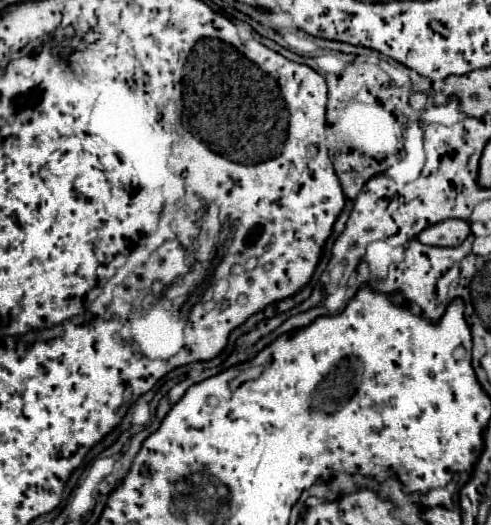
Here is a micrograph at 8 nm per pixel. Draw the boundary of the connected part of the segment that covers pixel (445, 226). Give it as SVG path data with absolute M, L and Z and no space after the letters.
M446 219L446 221L440 221L438 225L426 227L418 235L418 241L424 245L434 245L434 247L456 247L468 235L470 235L470 225L466 221Z

